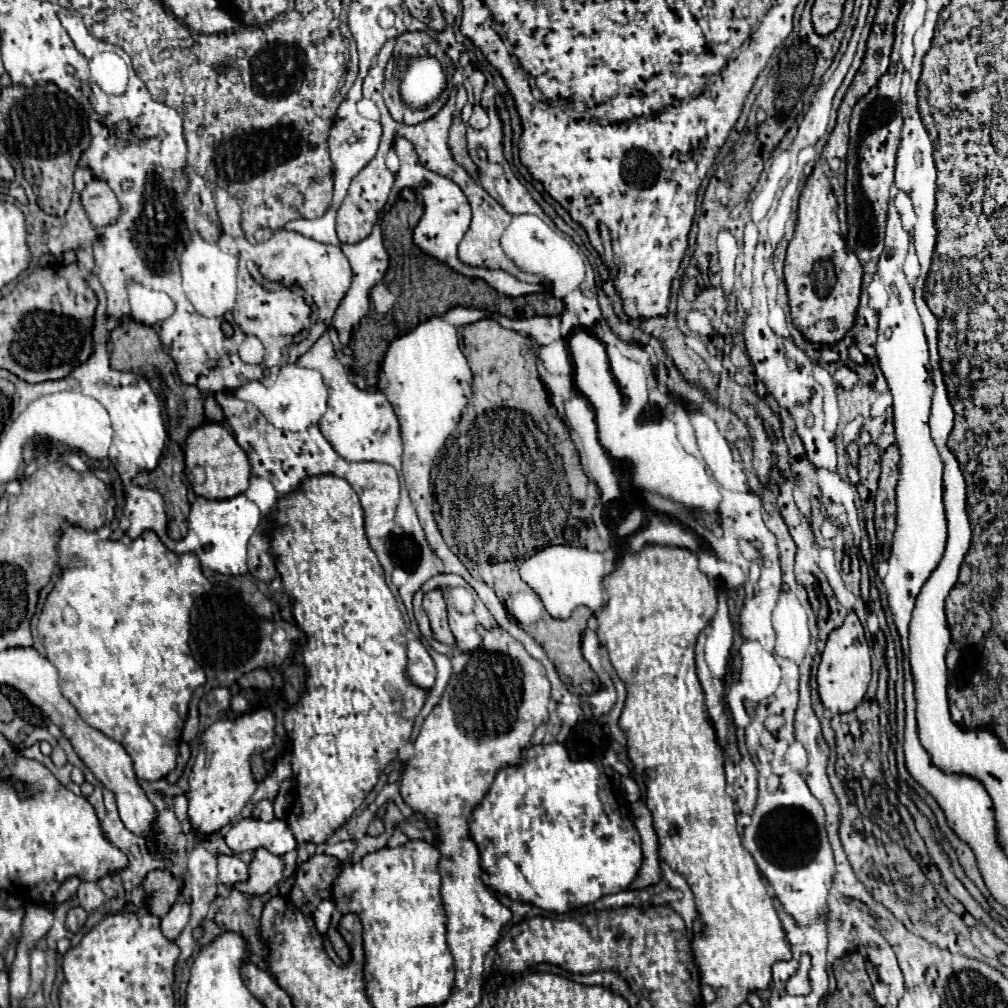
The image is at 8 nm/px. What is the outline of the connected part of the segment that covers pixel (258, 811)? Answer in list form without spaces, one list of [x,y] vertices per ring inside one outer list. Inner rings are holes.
[[[261,800],[255,804],[251,816],[255,816],[257,820],[273,820],[273,802],[271,800]]]

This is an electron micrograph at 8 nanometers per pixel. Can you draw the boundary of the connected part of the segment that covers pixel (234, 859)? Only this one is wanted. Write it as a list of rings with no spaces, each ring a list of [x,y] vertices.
[[[217,856],[219,862],[219,884],[235,886],[237,882],[247,882],[247,864],[239,856]]]

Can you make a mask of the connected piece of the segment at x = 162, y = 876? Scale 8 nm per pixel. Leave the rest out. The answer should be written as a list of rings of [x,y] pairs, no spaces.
[[[153,870],[143,880],[149,894],[149,910],[155,916],[165,916],[181,896],[181,880],[167,870]]]

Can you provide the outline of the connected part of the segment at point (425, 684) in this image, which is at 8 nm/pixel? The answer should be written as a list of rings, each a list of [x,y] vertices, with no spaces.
[[[413,638],[407,646],[409,678],[421,688],[433,688],[435,684],[435,662],[419,638]]]

